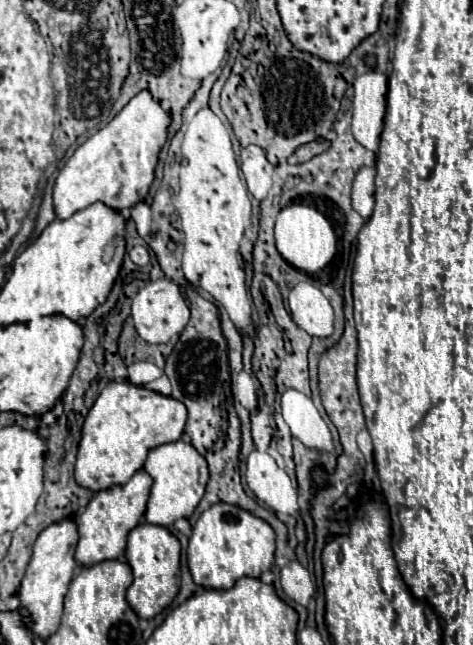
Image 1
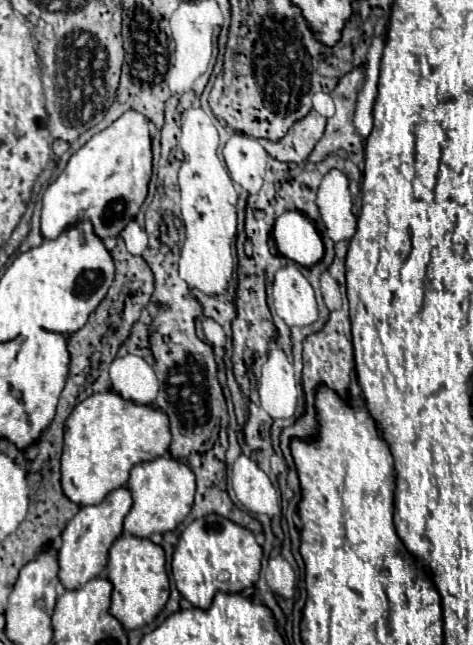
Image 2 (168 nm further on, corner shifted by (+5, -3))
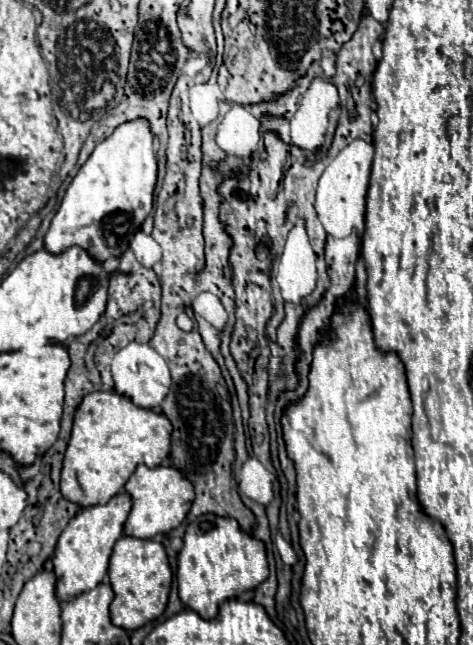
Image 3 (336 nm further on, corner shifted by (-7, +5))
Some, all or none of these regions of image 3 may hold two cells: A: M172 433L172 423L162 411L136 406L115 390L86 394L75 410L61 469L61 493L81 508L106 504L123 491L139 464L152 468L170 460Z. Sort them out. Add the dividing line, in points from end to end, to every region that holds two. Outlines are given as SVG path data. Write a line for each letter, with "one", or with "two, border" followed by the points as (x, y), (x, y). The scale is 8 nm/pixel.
A: one

